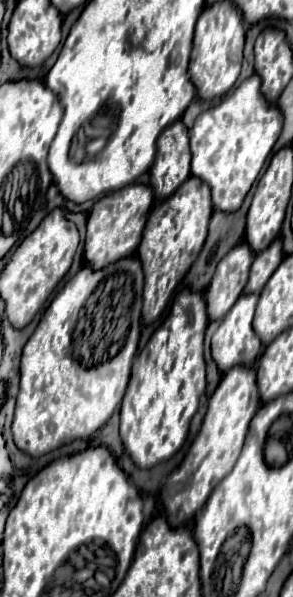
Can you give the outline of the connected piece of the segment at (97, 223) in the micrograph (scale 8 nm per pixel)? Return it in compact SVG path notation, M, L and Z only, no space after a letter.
M129 184L117 192L103 196L91 208L87 220L85 260L93 270L101 270L109 266L109 262L117 262L117 258L135 256L151 206L153 206L153 190L143 184Z

